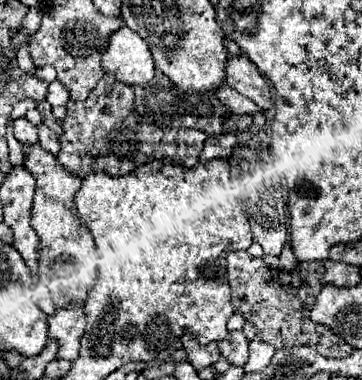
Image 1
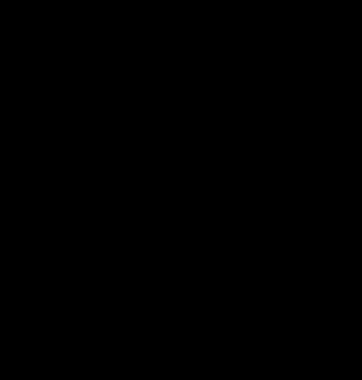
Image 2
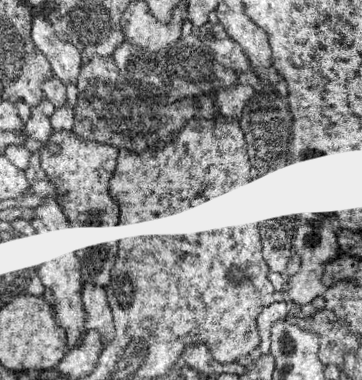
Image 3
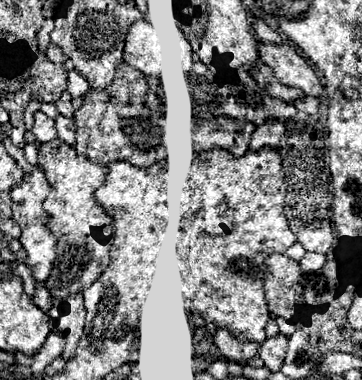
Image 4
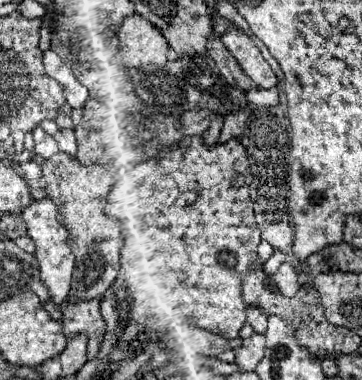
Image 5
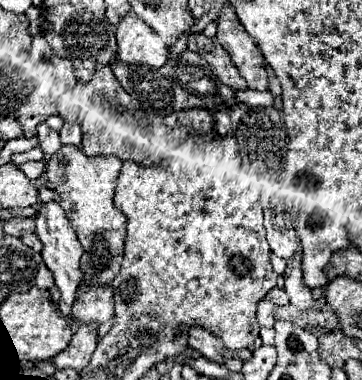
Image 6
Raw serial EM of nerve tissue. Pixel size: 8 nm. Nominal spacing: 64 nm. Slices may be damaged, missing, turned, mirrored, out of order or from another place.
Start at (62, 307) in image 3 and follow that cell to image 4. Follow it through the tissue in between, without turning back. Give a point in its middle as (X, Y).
(28, 197)

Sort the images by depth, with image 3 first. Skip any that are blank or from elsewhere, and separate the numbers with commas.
3, 6, 5, 4, 1

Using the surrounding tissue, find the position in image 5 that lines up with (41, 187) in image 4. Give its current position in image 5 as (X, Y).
(49, 202)

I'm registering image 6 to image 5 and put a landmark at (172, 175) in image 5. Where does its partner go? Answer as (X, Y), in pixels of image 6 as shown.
(181, 185)

